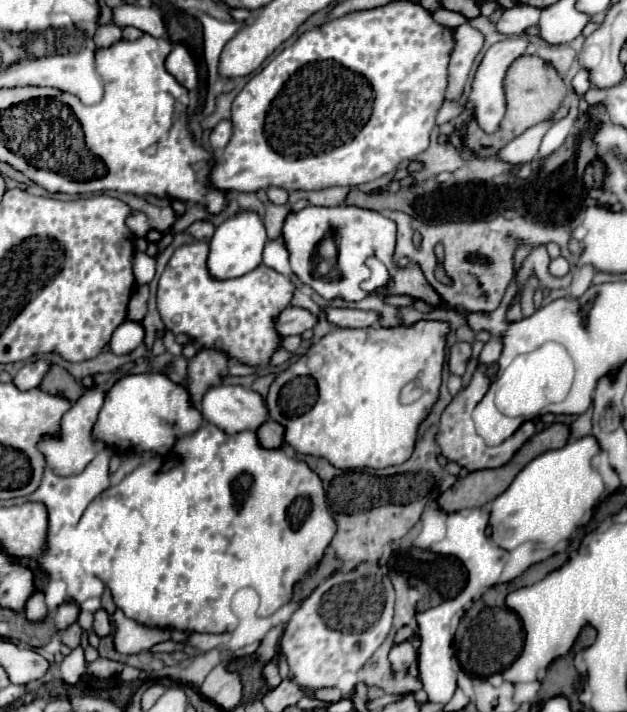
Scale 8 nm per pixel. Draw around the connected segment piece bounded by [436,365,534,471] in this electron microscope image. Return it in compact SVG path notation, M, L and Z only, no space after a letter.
M478 365L468 387L460 389L460 393L450 401L450 405L444 409L442 417L440 417L440 425L438 425L438 433L436 433L436 443L440 445L440 451L442 455L448 459L448 461L456 461L458 465L462 465L464 469L468 471L478 471L478 469L490 469L490 467L500 467L500 465L506 465L512 455L522 447L524 441L528 441L532 435L534 435L534 423L532 421L526 421L524 425L520 425L520 429L510 437L506 439L502 445L498 447L488 447L484 445L482 437L478 437L476 429L474 429L474 421L472 421L472 409L478 405L478 401L484 397L484 393L488 391L488 385L490 385L490 377L486 375L486 365Z

